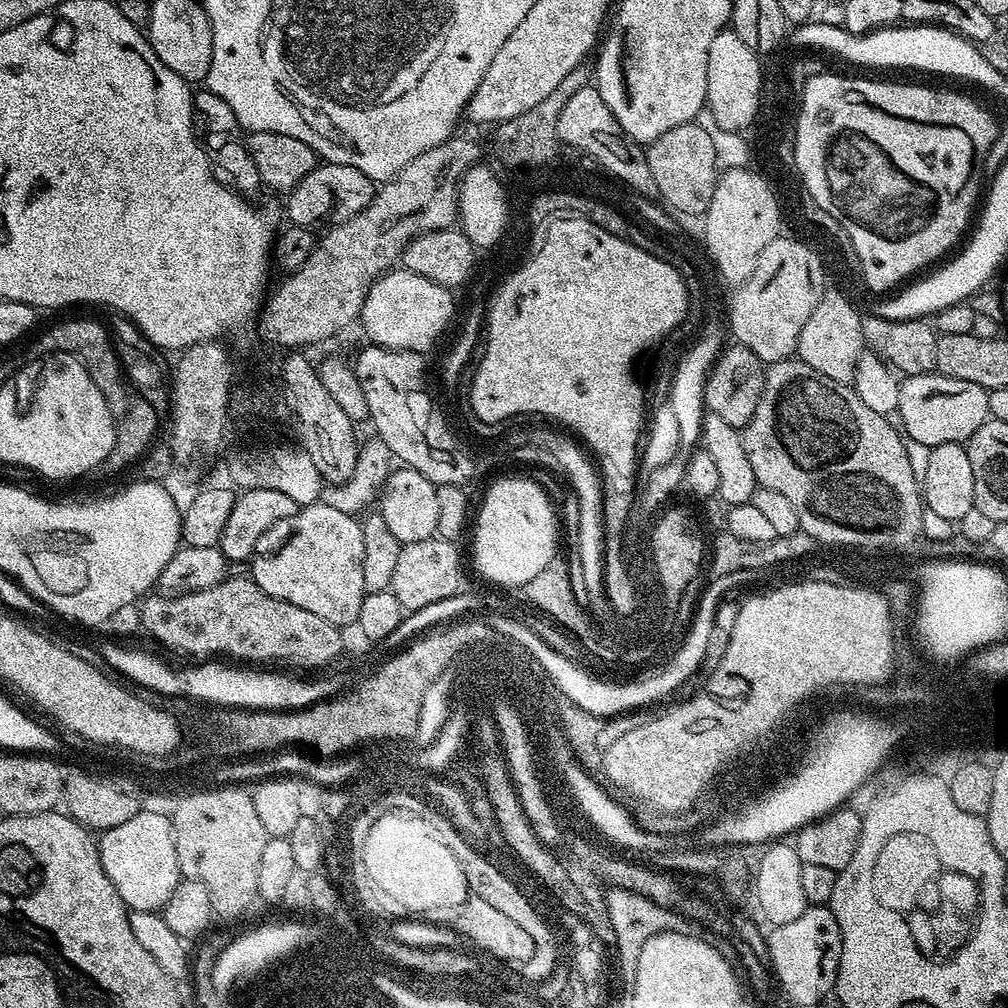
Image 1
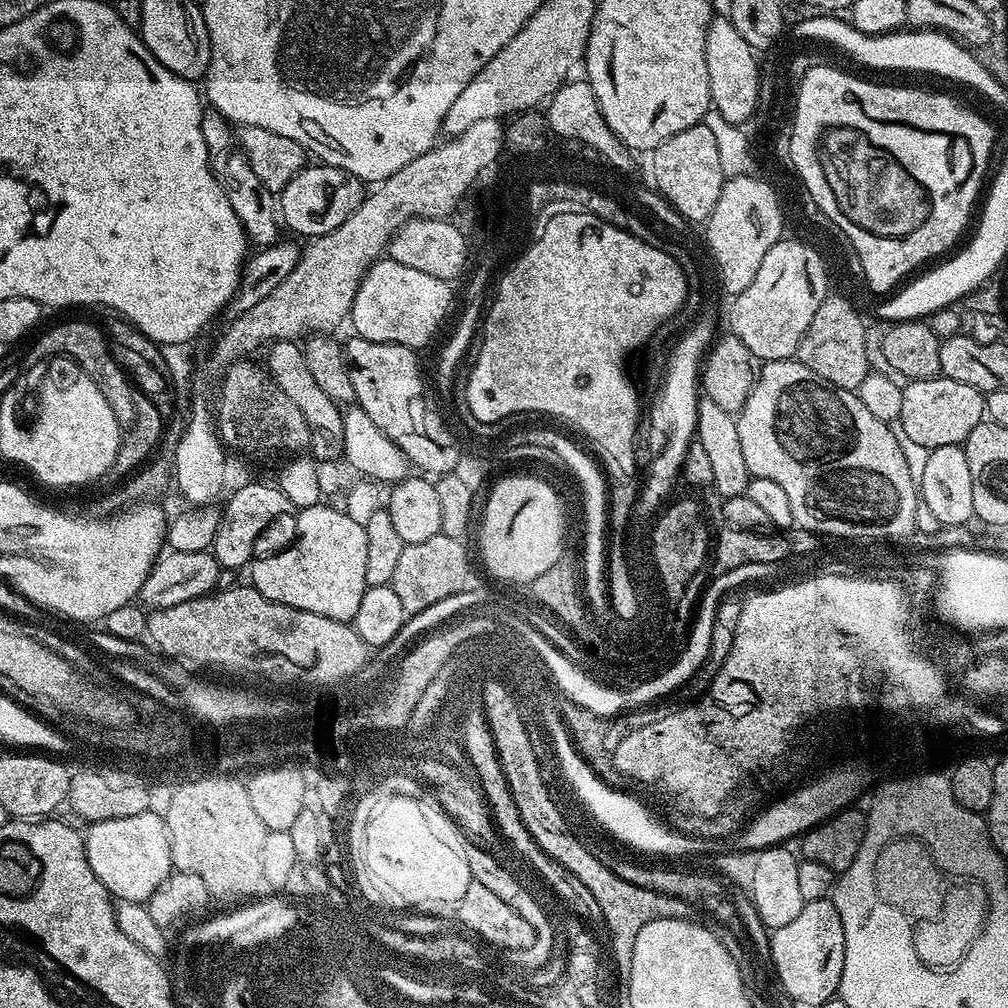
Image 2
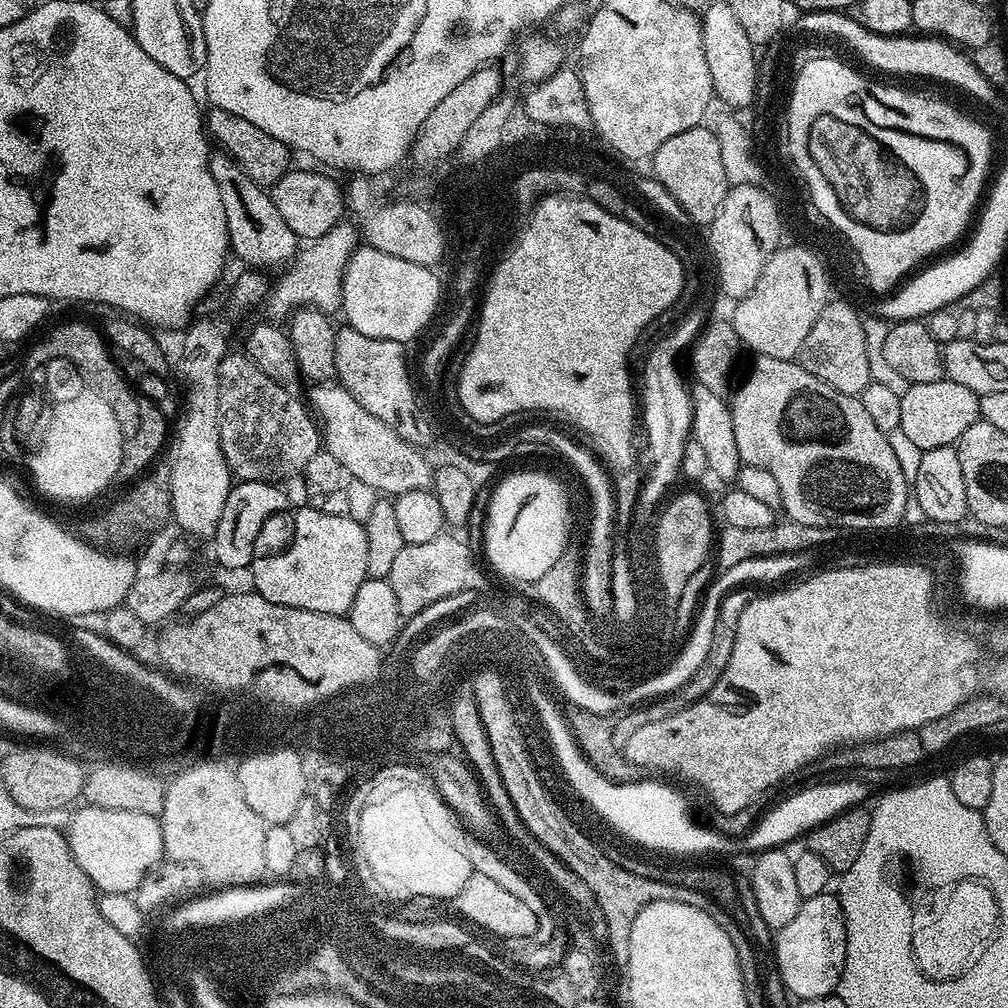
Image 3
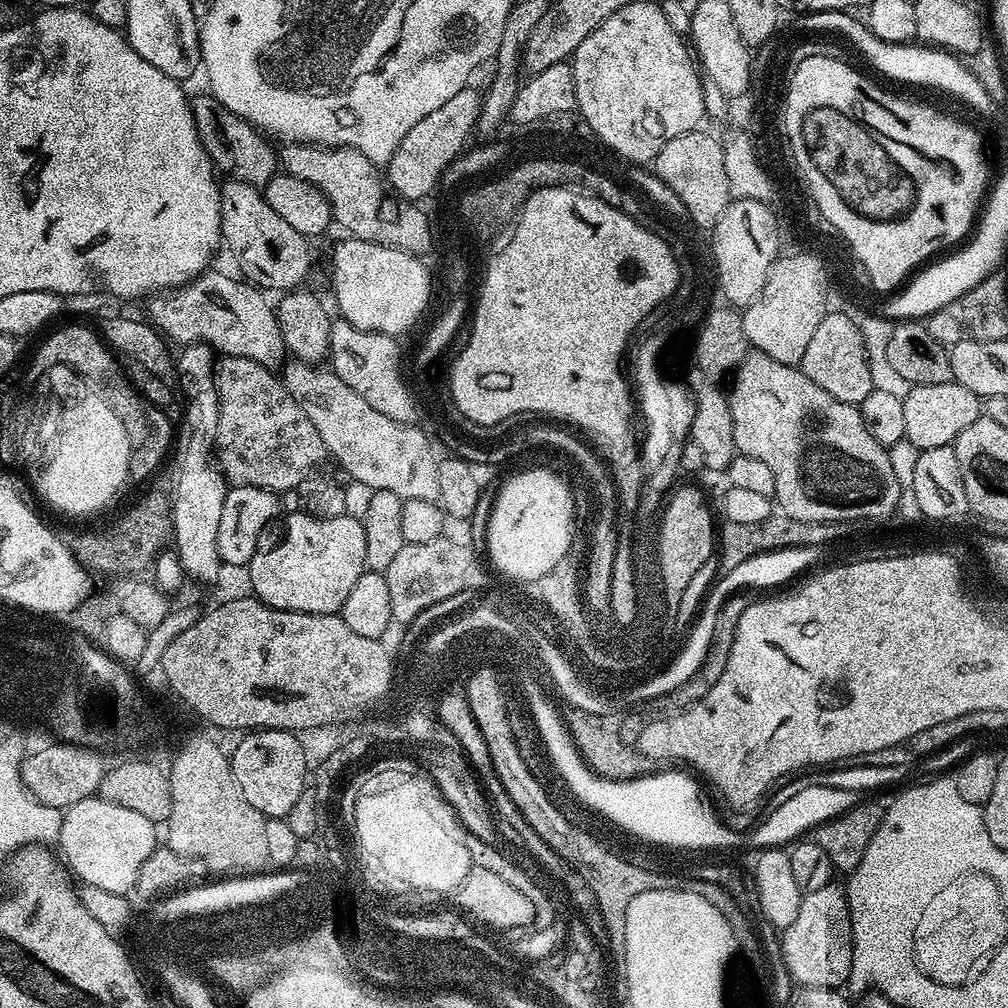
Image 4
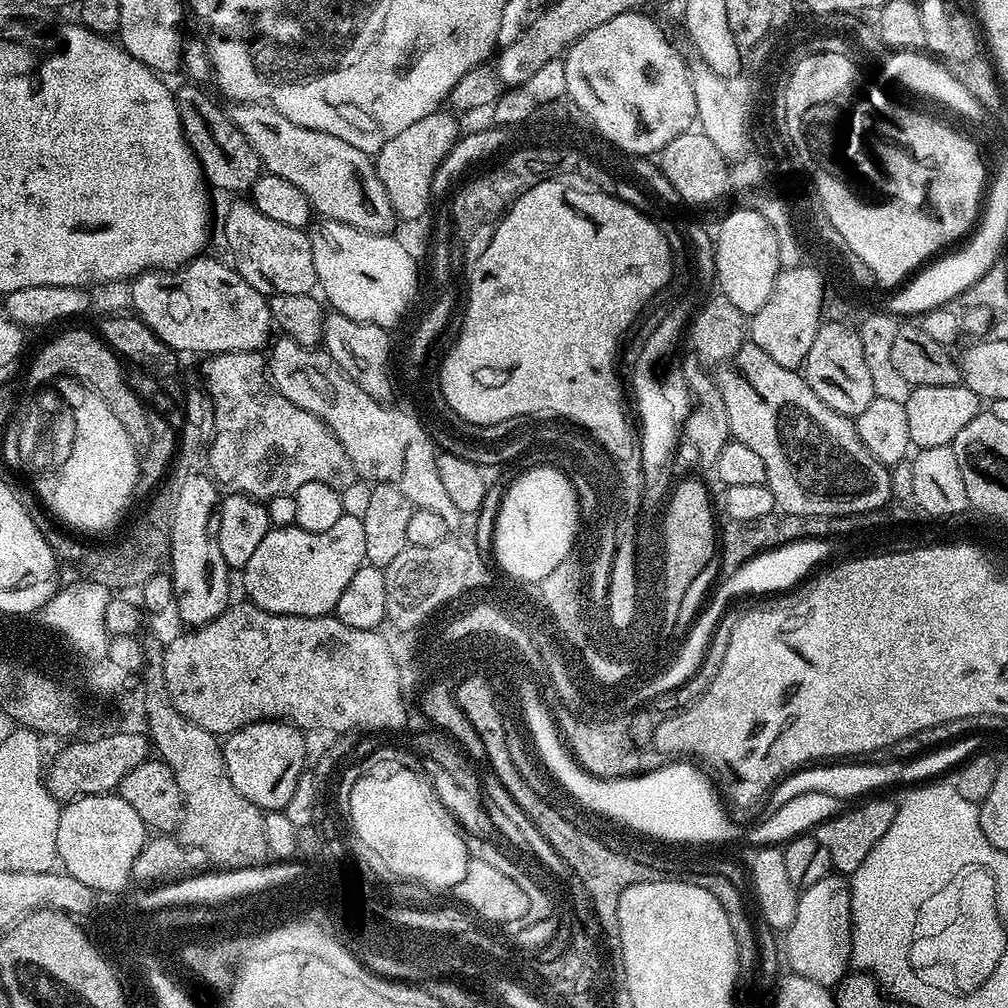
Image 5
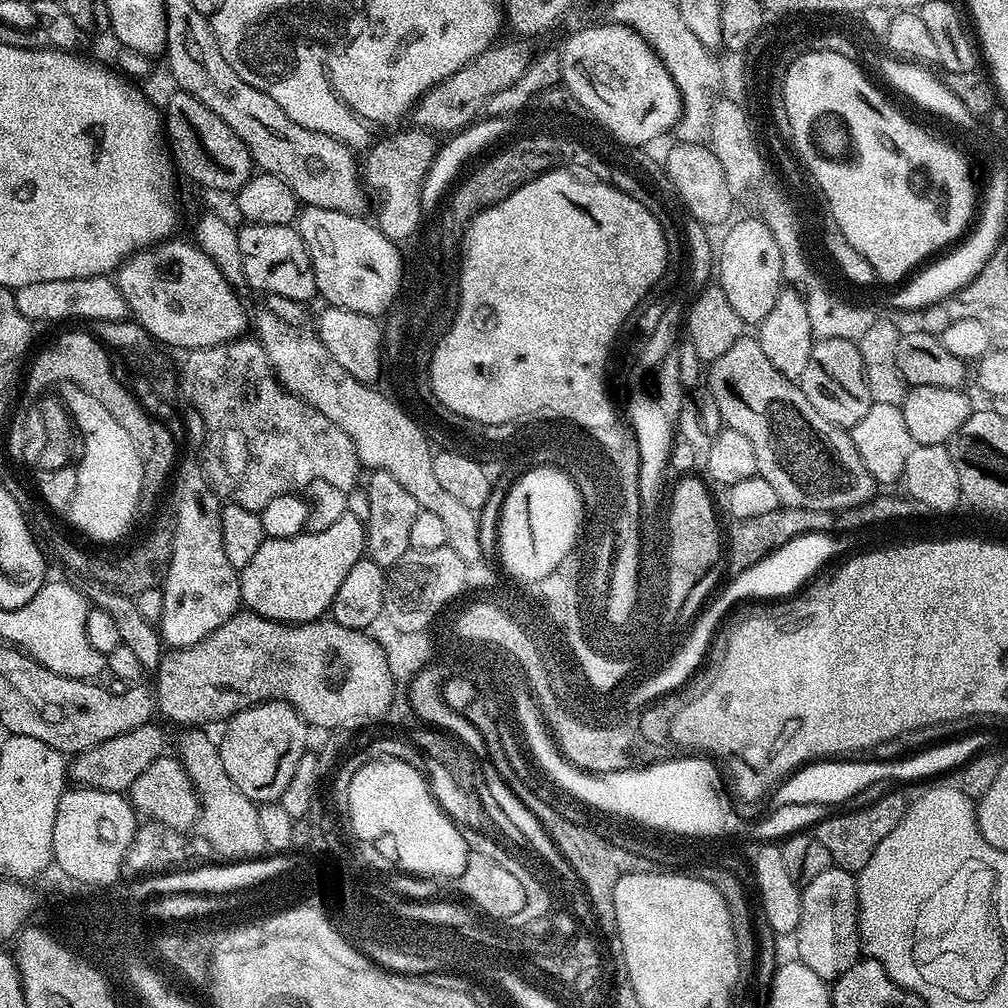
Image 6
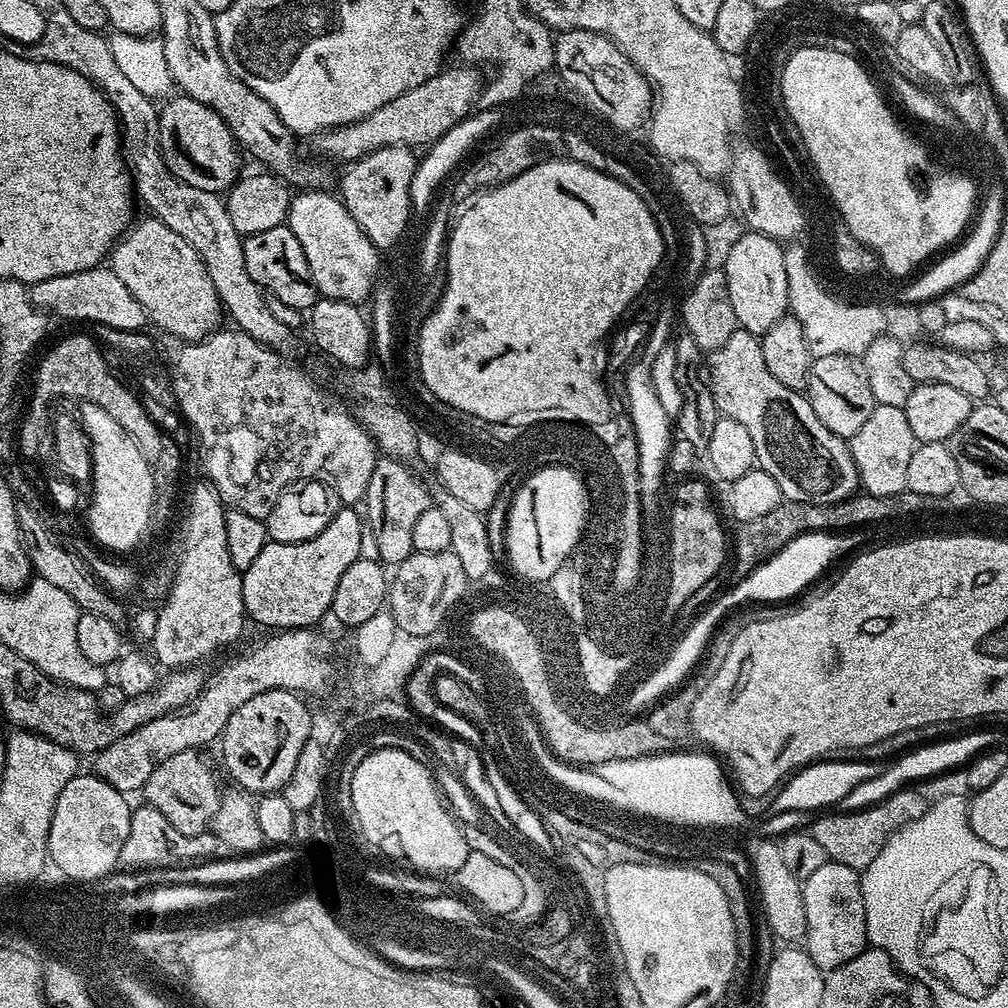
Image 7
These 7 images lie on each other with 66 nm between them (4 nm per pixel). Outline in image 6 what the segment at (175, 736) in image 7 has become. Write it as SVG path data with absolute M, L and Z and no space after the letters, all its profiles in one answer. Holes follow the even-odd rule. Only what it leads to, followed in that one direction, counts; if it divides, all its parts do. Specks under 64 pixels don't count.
M149 722L138 726L133 732L110 738L85 752L75 753L70 760L70 776L77 785L85 788L124 794L131 789L134 778L138 778L138 774L142 774L142 770L146 770L150 762L165 755L165 752L163 730L156 722Z

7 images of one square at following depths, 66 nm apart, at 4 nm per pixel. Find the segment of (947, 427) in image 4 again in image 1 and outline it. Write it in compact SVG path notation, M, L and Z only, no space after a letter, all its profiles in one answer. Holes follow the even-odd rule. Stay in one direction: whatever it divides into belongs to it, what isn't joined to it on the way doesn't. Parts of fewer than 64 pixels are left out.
M937 371L903 377L898 394L898 417L903 435L922 442L929 450L943 444L967 442L974 430L989 419L988 393L989 389L974 382L962 382L962 378L942 376Z

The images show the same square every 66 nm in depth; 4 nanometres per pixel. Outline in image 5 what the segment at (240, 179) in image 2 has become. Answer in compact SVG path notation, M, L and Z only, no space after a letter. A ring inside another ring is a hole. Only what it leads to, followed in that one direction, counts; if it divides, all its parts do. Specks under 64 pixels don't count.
M240 198L237 204L228 208L224 216L224 240L232 251L231 259L237 274L240 275L254 290L271 298L278 294L306 294L317 287L316 271L314 270L314 254L312 253L312 237L305 229L294 226L282 226L282 222L274 222L274 218L266 218L262 210L252 205L251 199Z

